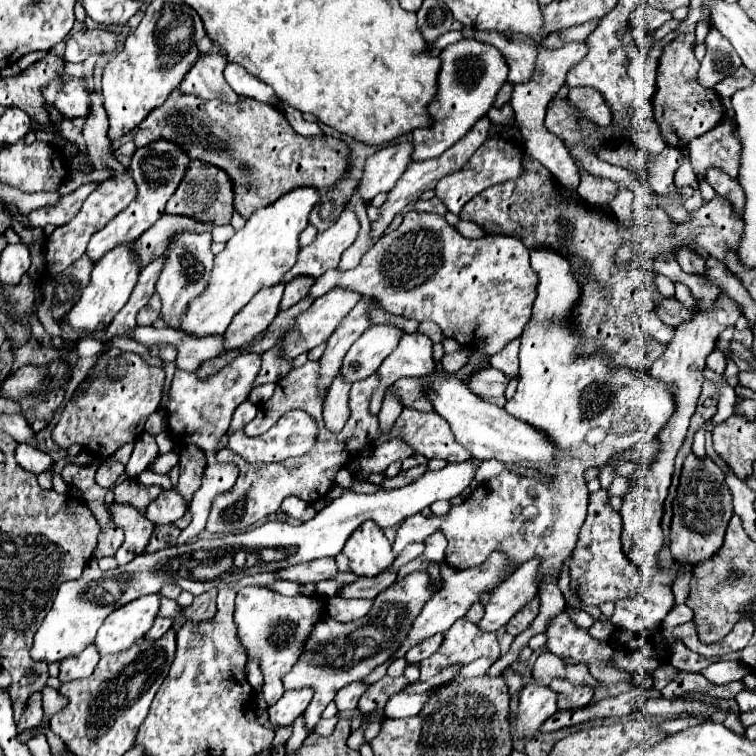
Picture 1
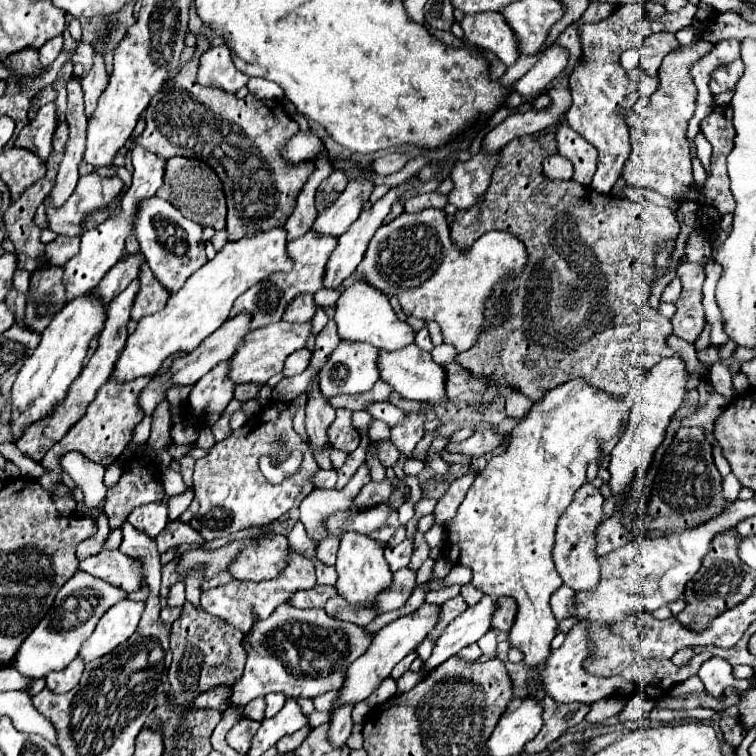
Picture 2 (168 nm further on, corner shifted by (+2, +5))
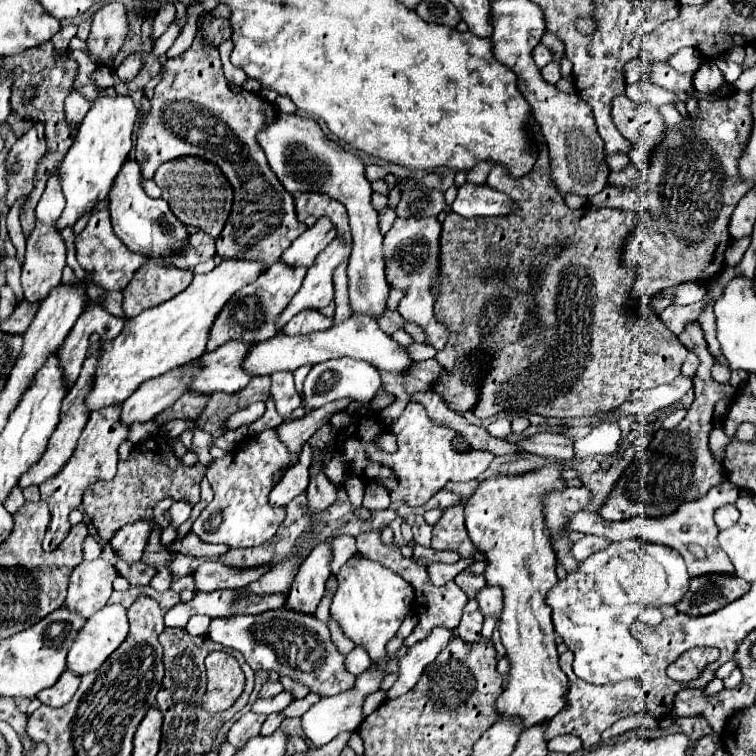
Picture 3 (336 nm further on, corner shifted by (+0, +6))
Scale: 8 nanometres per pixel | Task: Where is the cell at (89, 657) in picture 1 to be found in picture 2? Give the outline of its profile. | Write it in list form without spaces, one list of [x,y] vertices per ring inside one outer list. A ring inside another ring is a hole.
[[[74,658],[64,670],[60,670],[56,674],[48,674],[46,688],[50,688],[56,694],[64,694],[80,682],[82,670],[84,670],[84,662],[80,662],[80,658]]]

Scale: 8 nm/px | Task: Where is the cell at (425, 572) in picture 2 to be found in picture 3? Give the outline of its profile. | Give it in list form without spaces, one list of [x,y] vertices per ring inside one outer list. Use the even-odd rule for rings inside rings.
[[[360,553],[352,555],[336,575],[338,589],[330,607],[332,617],[342,625],[342,631],[356,643],[368,649],[370,659],[386,655],[386,643],[396,635],[402,619],[414,607],[414,587],[402,577],[384,569],[380,563],[364,559]]]

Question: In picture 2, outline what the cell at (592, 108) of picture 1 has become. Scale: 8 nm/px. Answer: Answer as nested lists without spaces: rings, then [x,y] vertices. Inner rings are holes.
[[[622,4],[602,22],[580,24],[580,44],[582,56],[574,74],[570,76],[572,106],[566,112],[568,124],[584,140],[588,140],[598,150],[598,168],[592,178],[590,188],[600,194],[610,194],[616,180],[622,176],[622,166],[630,158],[630,136],[628,126],[618,116],[618,110],[632,108],[636,102],[636,86],[630,84],[626,72],[620,66],[620,54],[628,48],[640,48],[642,42],[654,32],[678,32],[692,24],[696,14],[694,4],[686,4],[678,12],[664,12],[658,18],[650,18],[644,4]]]

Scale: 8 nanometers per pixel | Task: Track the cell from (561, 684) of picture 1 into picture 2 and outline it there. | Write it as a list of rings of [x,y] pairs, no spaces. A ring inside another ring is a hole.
[[[550,696],[544,698],[542,708],[544,708],[544,714],[542,714],[544,726],[538,732],[538,736],[524,746],[524,754],[544,752],[548,744],[558,740],[570,726],[580,724],[586,712],[590,710],[590,706],[580,706],[578,702],[574,702],[572,706],[556,706],[556,702],[552,702]]]

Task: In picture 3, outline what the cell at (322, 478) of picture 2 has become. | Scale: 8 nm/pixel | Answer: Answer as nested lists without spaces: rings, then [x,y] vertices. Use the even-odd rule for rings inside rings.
[[[308,442],[302,446],[300,461],[296,467],[290,467],[284,477],[276,483],[270,493],[270,505],[288,505],[296,495],[304,493],[308,487],[308,467],[310,467],[313,448]]]

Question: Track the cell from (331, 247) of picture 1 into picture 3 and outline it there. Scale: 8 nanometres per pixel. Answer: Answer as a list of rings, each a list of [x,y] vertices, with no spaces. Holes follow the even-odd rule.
[[[276,261],[272,267],[268,267],[254,283],[242,287],[234,297],[226,303],[222,313],[218,315],[214,329],[210,331],[210,341],[208,341],[208,351],[214,351],[216,347],[224,345],[230,339],[240,339],[240,341],[266,341],[274,337],[276,331],[276,319],[286,309],[290,299],[296,295],[296,291],[302,285],[302,277],[306,275],[306,267],[292,267],[286,265],[284,261]]]

